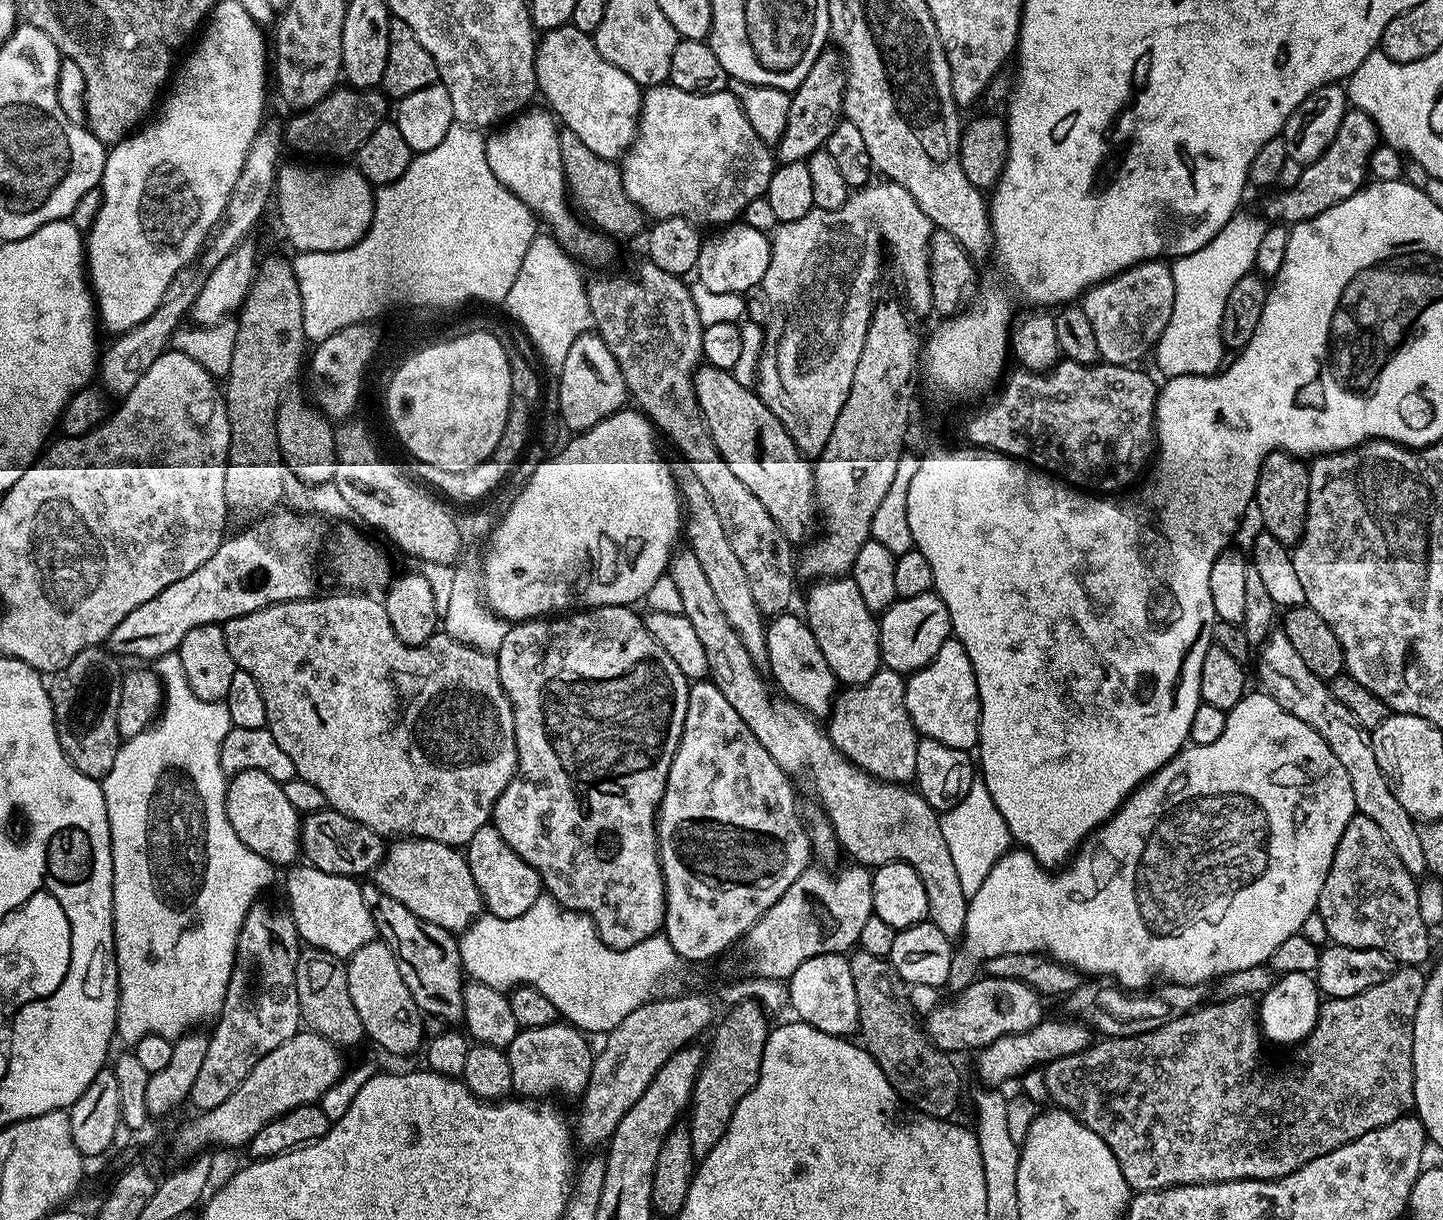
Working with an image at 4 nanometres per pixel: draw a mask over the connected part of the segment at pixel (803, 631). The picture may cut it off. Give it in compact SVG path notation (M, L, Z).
M781 614L767 621L767 671L772 672L771 679L774 684L776 679L775 687L783 695L811 716L824 718L831 712L832 702L838 695L838 681L830 670L830 662L826 662L822 650L818 650L818 642L814 642L814 634L808 629L807 623L799 615L792 615Z

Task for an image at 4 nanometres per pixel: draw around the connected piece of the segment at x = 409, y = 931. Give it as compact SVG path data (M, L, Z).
M374 882L363 885L362 902L366 902L366 910L370 910L370 918L374 918L379 939L383 940L386 946L390 946L398 962L402 982L410 986L410 994L421 1013L429 1017L445 1016L448 1020L463 1021L466 973L460 960L457 937L442 926L434 926L434 922L418 918L414 910L406 910L402 902L390 898L390 894L386 894Z

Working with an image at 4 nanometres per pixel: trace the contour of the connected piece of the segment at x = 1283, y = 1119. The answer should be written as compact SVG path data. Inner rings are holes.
M1400 966L1390 978L1378 982L1378 986L1370 986L1372 992L1362 990L1362 994L1354 994L1350 998L1328 998L1321 1003L1320 1013L1312 1033L1299 1045L1300 1076L1296 1072L1276 1072L1267 1076L1264 1072L1256 1072L1256 1059L1260 1056L1262 1033L1258 1019L1258 1004L1251 996L1216 1000L1212 1004L1205 1003L1186 1013L1182 1018L1174 1018L1174 1022L1166 1022L1166 1026L1158 1026L1158 1030L1150 1030L1141 1036L1110 1036L1097 1039L1086 1050L1078 1054L1063 1056L1043 1065L1044 1088L1048 1091L1051 1103L1064 1109L1074 1118L1082 1121L1118 1158L1118 1166L1122 1170L1122 1178L1126 1178L1129 1189L1133 1193L1149 1192L1159 1188L1173 1188L1175 1184L1199 1184L1217 1180L1277 1180L1318 1158L1322 1154L1330 1154L1330 1150L1338 1150L1336 1140L1324 1140L1324 1128L1381 1128L1405 1115L1412 1108L1414 1098L1414 1016L1412 1008L1418 1010L1418 1002L1422 1002L1425 973L1416 966ZM1408 1000L1408 1016L1400 1016L1400 1004Z

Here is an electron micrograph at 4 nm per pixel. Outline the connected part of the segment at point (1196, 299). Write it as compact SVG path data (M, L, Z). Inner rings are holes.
M1202 246L1202 250L1192 256L1177 256L1171 261L1174 310L1154 349L1156 364L1165 372L1165 377L1210 376L1219 373L1225 363L1226 349L1220 333L1223 311L1230 290L1243 276L1240 272L1224 272L1224 264L1216 264L1216 272L1208 272L1208 268L1212 268L1208 260L1212 260L1212 248Z

